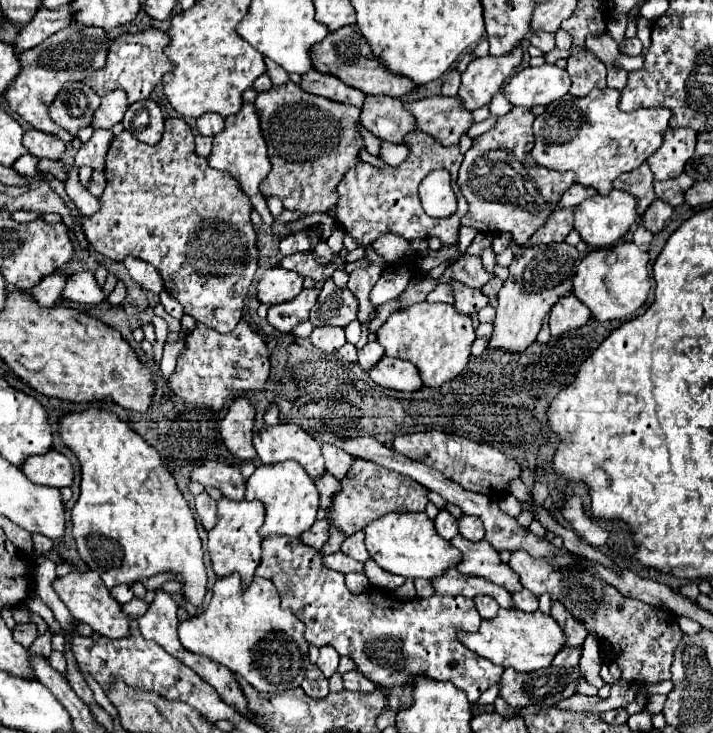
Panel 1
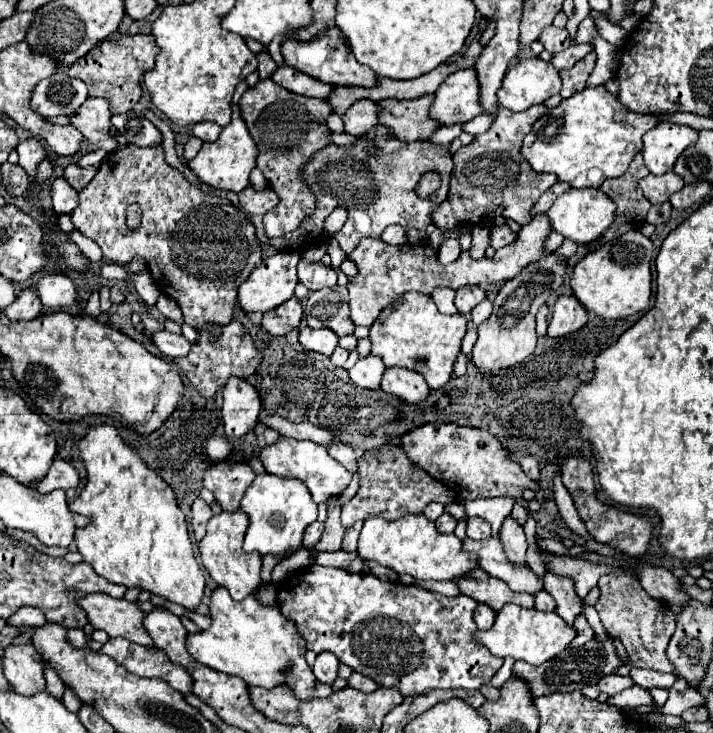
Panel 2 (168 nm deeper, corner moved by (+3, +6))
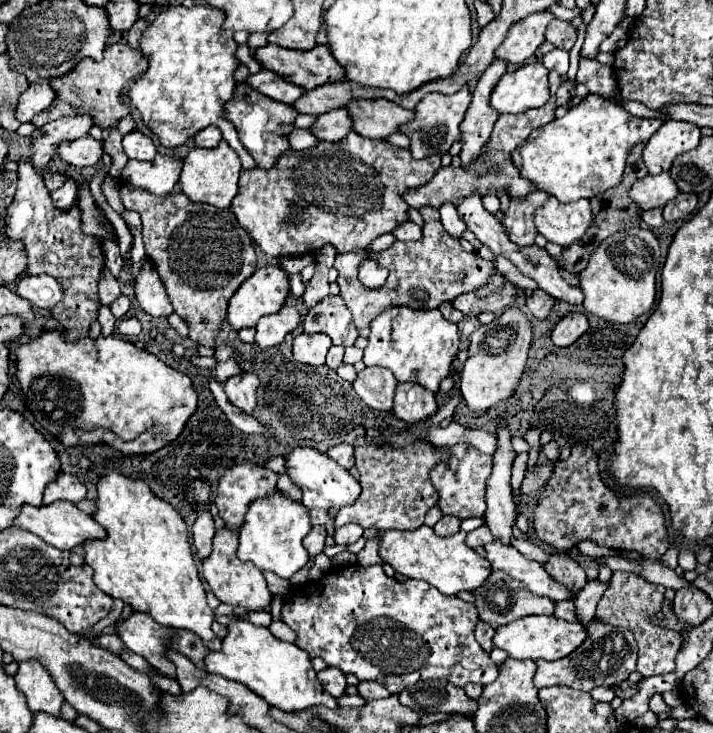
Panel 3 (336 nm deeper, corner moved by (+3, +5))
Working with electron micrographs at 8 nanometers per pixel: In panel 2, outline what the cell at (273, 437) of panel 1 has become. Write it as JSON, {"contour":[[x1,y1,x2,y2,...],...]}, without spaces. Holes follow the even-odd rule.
{"contour":[[280,436,274,444,262,448,260,462,264,464,266,472,278,474,278,476,298,476,300,480,304,480,304,484,308,484,308,490,312,492,312,498,316,500,316,504,326,502,330,496,342,494,344,488,352,480,352,474,348,474,342,464,332,460,324,446,320,446,316,442,308,442,308,440]]}

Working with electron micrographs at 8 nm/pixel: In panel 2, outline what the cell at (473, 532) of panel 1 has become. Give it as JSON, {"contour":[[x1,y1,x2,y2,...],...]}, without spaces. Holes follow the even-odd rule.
{"contour":[[468,518,468,530,466,530,466,536,472,538,472,540,484,540,484,538,490,538,490,524,484,520,484,518]]}

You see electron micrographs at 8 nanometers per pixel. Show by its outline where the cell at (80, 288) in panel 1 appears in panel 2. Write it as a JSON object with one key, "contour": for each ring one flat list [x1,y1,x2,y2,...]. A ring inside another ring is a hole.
{"contour":[[64,272,46,274,38,282,36,290,38,290,38,296,46,308,68,306,78,300,78,288,76,288,74,280]]}

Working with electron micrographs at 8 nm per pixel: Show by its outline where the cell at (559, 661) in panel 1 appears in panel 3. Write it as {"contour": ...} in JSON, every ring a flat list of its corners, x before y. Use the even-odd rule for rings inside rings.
{"contour":[[594,579,594,581,588,581,584,585,584,589,576,595,574,603,576,603,576,611,578,611,578,617,580,617,582,625,586,625,594,617,596,605,602,599,606,589,608,589,608,583,602,583,602,581]]}

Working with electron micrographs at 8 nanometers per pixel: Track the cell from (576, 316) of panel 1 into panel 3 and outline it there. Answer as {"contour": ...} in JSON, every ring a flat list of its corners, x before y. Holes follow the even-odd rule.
{"contour":[[568,313,558,321,552,331,552,341,556,347,568,347,578,341,588,331,588,319,582,313]]}

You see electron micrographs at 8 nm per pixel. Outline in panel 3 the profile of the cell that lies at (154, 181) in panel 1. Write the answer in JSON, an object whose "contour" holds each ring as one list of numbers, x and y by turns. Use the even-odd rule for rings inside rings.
{"contour":[[122,185,120,197,122,197,126,209,138,211,142,217,142,223,144,223,142,237,144,237,144,245,146,245,146,255,156,265,176,313,180,317,188,319,190,339,198,345,214,347,214,339,226,319,226,309,228,309,230,297,256,271,256,253,254,253,248,233,240,227,234,213,220,211,216,207,202,205,202,203,192,203,186,197,182,197,182,193,156,197,152,193,144,193,142,189,134,191,134,189,128,189,126,185]]}

